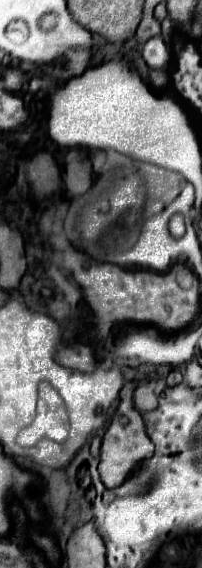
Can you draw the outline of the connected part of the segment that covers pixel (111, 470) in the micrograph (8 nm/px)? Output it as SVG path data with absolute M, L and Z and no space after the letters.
M130 383L130 387L124 387L120 391L120 405L118 405L118 417L120 415L126 415L128 417L128 425L122 427L118 423L118 417L110 423L110 427L106 429L104 433L104 439L102 439L102 449L100 449L100 465L98 465L98 471L100 471L100 477L102 477L102 483L106 487L116 487L120 483L126 481L126 477L146 459L152 457L154 453L154 445L152 441L148 439L146 431L144 431L144 421L140 417L140 413L134 409L134 401L132 401L132 395L134 395L134 389L138 385L136 383Z

